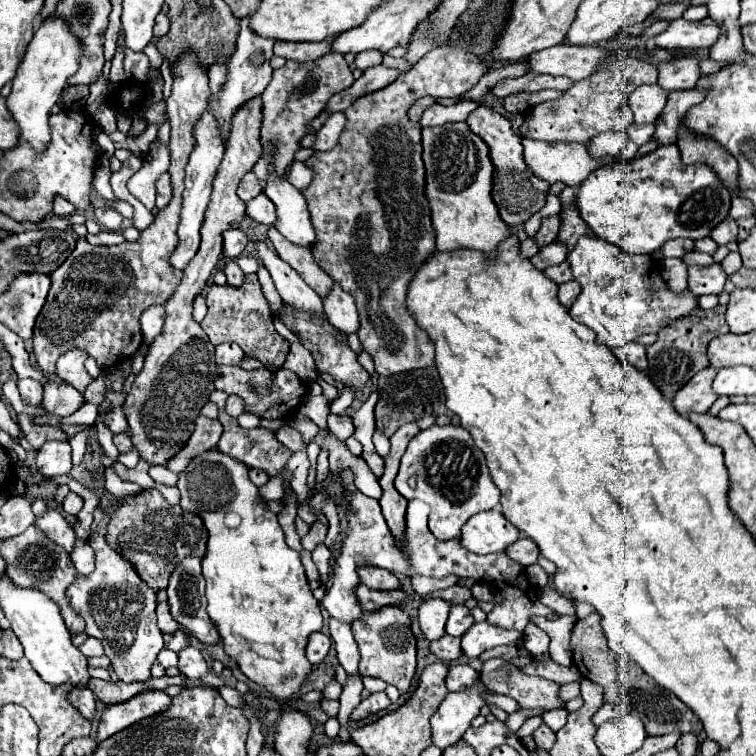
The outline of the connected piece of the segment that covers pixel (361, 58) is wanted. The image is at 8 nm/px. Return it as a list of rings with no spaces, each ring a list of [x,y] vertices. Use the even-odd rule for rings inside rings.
[[[364,51],[364,53],[358,53],[356,55],[356,67],[360,69],[360,71],[364,71],[364,69],[368,69],[368,67],[372,67],[372,65],[378,65],[382,61],[382,53],[380,51]]]

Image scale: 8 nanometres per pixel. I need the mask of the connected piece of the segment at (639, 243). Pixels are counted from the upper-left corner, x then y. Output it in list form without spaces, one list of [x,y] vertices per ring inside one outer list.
[[[662,145],[652,153],[590,173],[576,195],[584,223],[606,243],[630,255],[650,255],[676,237],[702,239],[726,219],[730,193],[706,165],[684,165],[676,145]]]

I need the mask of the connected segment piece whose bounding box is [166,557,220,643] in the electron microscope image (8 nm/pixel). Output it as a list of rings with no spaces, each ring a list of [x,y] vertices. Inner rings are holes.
[[[186,557],[186,561],[182,561],[182,565],[178,565],[178,569],[174,569],[166,591],[168,591],[170,613],[182,625],[182,629],[186,629],[188,633],[192,633],[194,637],[198,637],[204,643],[218,643],[220,641],[218,629],[206,613],[206,595],[204,595],[204,577],[200,571],[200,559]]]

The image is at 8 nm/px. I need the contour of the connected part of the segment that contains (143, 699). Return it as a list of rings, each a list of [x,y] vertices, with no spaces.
[[[150,689],[134,695],[132,699],[124,703],[106,705],[100,725],[98,725],[98,741],[104,741],[112,737],[114,733],[126,729],[128,725],[142,721],[146,717],[154,717],[162,711],[166,711],[172,703],[172,697],[160,689]]]

